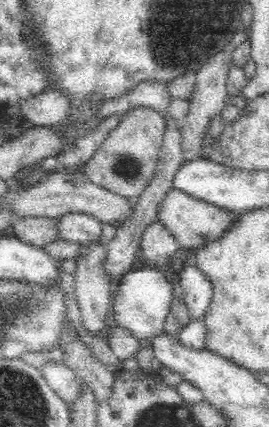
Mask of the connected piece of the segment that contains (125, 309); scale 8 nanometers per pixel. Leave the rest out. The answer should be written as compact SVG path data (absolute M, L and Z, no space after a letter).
M147 267L125 273L116 286L118 289L114 292L114 305L110 309L110 321L113 321L113 325L132 331L138 340L152 340L162 334L170 309L170 299L178 291L177 286L171 283L170 275L156 268Z

